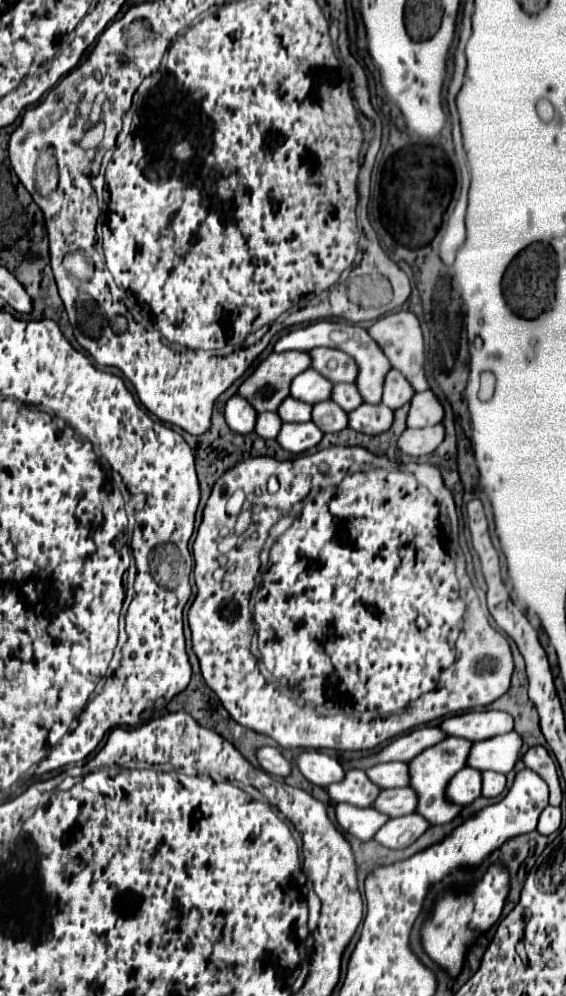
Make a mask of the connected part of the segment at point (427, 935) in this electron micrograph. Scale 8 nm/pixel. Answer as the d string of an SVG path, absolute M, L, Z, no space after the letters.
M500 865L490 867L488 873L484 875L484 879L470 893L454 895L452 891L448 891L440 901L436 901L432 917L422 927L424 951L440 967L444 967L452 977L456 977L458 971L462 969L462 959L466 955L466 947L470 947L470 943L480 933L484 933L498 921L506 895L508 895L508 873Z

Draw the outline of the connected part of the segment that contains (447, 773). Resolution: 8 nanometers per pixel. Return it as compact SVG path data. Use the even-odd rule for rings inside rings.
M448 737L436 745L432 745L430 749L424 749L420 755L416 755L410 763L408 763L408 773L410 773L410 787L414 789L416 797L418 797L418 805L416 805L416 813L422 815L430 825L442 825L442 823L450 823L458 813L460 807L452 805L444 799L444 789L448 785L448 781L464 767L464 761L468 757L468 749L470 749L472 741L464 741L462 737Z

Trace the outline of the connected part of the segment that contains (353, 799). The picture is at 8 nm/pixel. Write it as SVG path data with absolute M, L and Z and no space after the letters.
M348 771L340 783L332 783L324 787L330 801L334 803L350 803L356 807L368 807L380 789L372 785L364 771Z

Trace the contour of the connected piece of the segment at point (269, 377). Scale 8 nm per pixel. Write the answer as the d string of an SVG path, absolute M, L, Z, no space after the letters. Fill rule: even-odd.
M284 351L270 353L238 387L238 395L258 411L276 411L276 405L288 397L288 381L308 369L308 353Z

